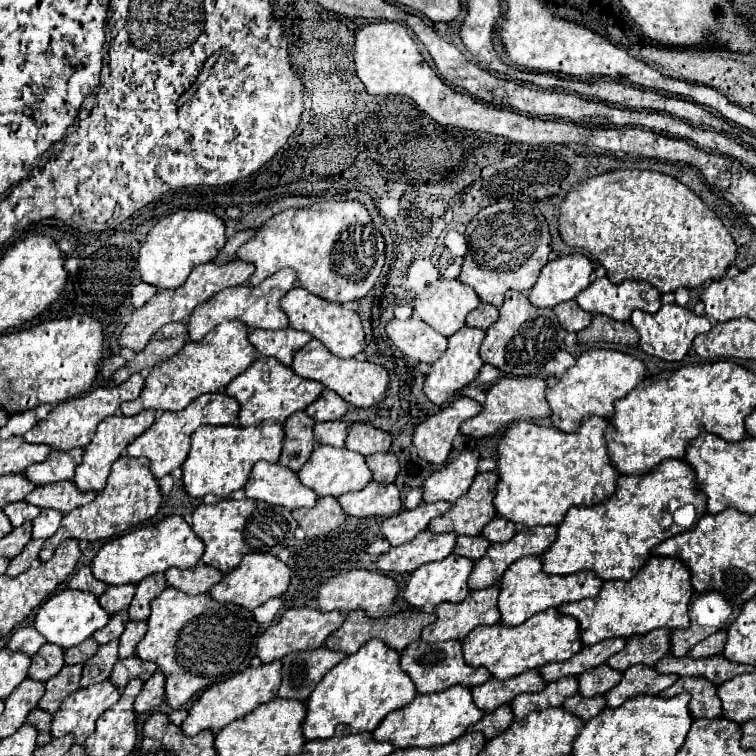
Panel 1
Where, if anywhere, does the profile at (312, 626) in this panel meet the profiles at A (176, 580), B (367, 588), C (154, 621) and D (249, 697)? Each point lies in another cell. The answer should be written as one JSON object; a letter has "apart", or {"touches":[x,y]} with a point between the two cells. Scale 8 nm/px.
{"A":"apart","B":{"touches":[330,610]},"C":{"touches":[258,637]},"D":{"touches":[271,661]}}

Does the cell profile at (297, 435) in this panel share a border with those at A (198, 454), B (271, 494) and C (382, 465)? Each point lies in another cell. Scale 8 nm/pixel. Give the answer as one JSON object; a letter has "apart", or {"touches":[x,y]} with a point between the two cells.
{"A":{"touches":[282,443]},"B":{"touches":[287,467]},"C":"apart"}

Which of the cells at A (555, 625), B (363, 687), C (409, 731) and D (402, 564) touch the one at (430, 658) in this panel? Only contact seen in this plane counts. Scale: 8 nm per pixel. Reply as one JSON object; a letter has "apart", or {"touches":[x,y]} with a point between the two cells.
{"A":{"touches":[473,665]},"B":{"touches":[406,673]},"C":{"touches":[445,689]},"D":"apart"}

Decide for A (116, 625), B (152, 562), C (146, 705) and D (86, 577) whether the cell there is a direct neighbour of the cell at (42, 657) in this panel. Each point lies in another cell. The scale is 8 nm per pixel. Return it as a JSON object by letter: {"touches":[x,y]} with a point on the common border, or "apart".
{"A":"apart","B":"apart","C":"apart","D":"apart"}

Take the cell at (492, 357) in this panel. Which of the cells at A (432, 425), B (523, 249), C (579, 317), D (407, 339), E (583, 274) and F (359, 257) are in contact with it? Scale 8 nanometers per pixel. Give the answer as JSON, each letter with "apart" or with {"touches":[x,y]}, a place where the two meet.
{"A":"apart","B":{"touches":[507,291]},"C":{"touches":[559,321]},"D":"apart","E":{"touches":[536,305]},"F":"apart"}

